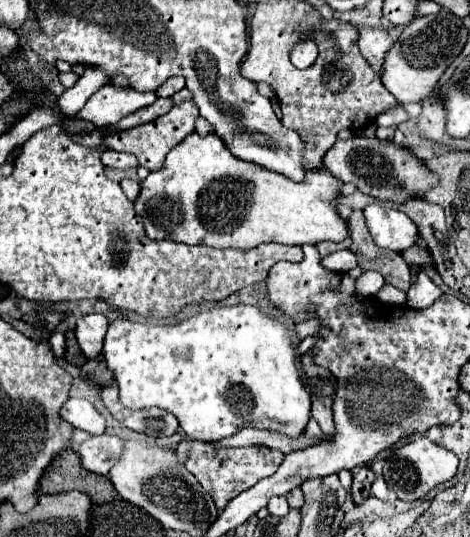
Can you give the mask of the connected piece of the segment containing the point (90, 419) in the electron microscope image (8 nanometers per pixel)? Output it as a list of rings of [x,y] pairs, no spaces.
[[[67,399],[61,407],[61,417],[75,429],[87,431],[91,435],[105,433],[105,417],[87,399]]]

